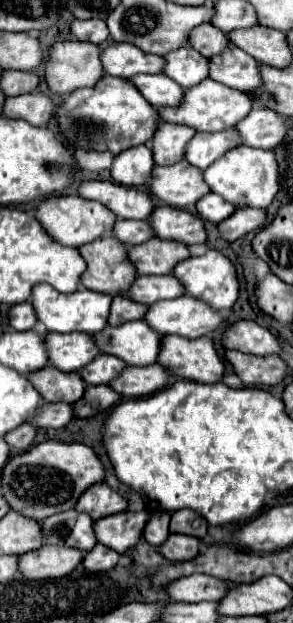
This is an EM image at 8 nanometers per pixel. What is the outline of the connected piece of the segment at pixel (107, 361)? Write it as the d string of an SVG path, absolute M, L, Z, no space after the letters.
M102 353L92 363L88 363L88 367L82 367L80 375L90 385L108 385L112 379L116 379L116 375L120 375L120 371L124 371L124 365L126 363L120 357Z

